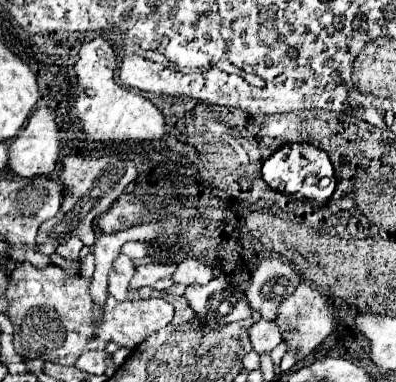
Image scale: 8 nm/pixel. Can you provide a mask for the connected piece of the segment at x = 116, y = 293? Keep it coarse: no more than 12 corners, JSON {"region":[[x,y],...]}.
{"region":[[119,254],[109,272],[107,292],[127,300],[127,284],[135,274],[133,262]]}

